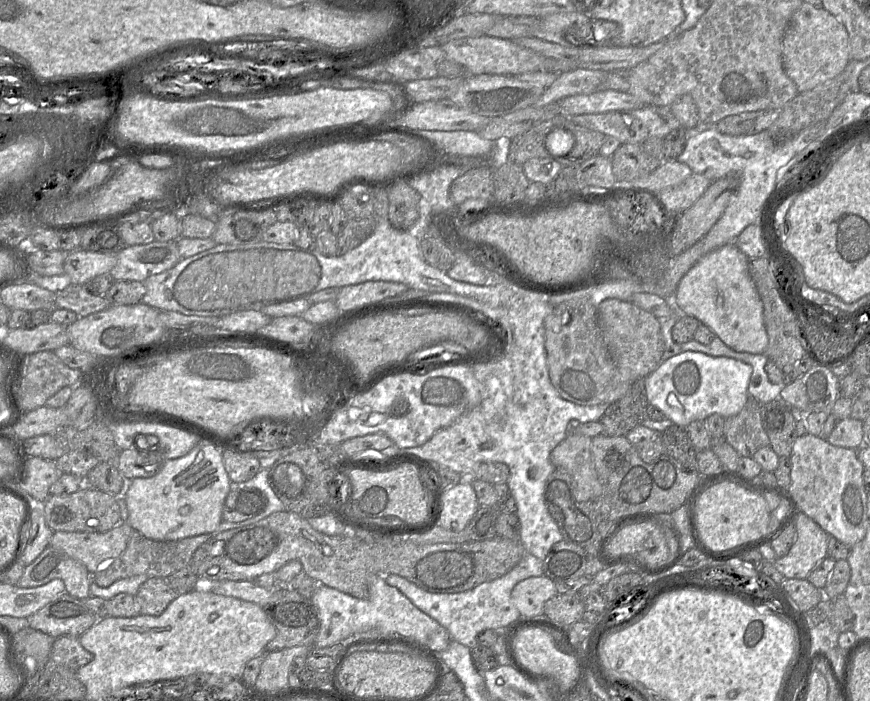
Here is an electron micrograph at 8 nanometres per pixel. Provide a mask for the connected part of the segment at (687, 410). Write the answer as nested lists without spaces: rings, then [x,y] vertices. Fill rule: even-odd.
[[[684,351],[662,362],[645,378],[646,394],[651,405],[659,408],[668,419],[681,427],[687,427],[696,420],[706,420],[712,414],[728,418],[738,414],[746,404],[749,398],[748,385],[752,370],[751,365],[737,359]]]

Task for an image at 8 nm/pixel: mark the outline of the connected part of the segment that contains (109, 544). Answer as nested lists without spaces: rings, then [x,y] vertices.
[[[120,517],[120,523],[107,532],[56,531],[53,533],[51,537],[50,546],[58,550],[64,551],[68,556],[83,564],[87,568],[87,570],[92,574],[96,573],[108,562],[119,557],[126,549],[128,541],[132,537],[134,532],[135,530],[133,529],[133,527],[129,525],[128,522],[121,522]]]

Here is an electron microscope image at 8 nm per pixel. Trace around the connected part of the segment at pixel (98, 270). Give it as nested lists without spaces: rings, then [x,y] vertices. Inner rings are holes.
[[[74,250],[67,254],[64,263],[64,273],[71,279],[71,284],[84,285],[86,282],[104,273],[110,273],[117,263],[117,254],[102,254],[97,252]]]

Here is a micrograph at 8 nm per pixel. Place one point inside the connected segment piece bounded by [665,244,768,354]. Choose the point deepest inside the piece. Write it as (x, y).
(718, 290)

